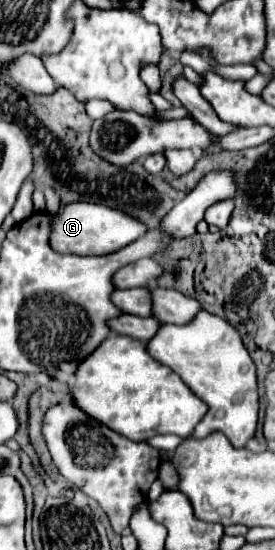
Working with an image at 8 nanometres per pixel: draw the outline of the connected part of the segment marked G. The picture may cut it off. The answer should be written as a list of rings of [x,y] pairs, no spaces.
[[[96,203],[62,205],[56,213],[52,213],[52,221],[50,221],[50,245],[56,253],[108,255],[136,241],[144,233],[146,233],[146,227],[134,217]]]

